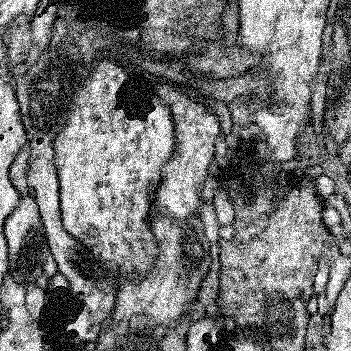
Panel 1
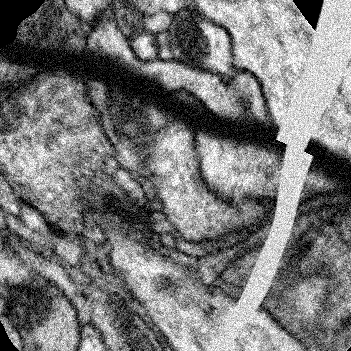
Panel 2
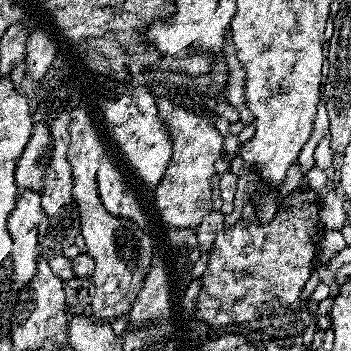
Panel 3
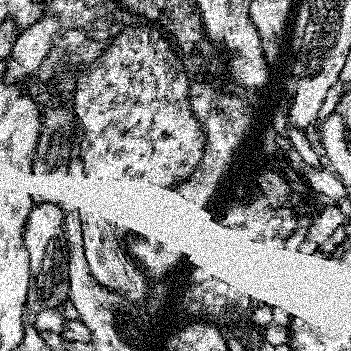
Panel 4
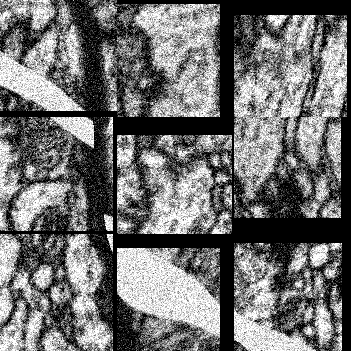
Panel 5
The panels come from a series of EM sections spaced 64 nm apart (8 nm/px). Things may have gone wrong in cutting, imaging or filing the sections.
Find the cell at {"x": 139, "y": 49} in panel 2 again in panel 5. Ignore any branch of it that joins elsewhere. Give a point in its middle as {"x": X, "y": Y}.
{"x": 61, "y": 293}

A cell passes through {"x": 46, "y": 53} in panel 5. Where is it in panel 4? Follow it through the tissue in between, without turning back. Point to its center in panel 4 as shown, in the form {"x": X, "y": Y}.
{"x": 29, "y": 52}

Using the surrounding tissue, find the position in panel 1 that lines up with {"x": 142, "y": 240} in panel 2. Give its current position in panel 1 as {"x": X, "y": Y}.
{"x": 252, "y": 152}

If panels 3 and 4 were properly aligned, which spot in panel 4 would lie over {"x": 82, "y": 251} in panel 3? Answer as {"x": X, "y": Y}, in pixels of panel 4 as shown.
{"x": 72, "y": 316}

